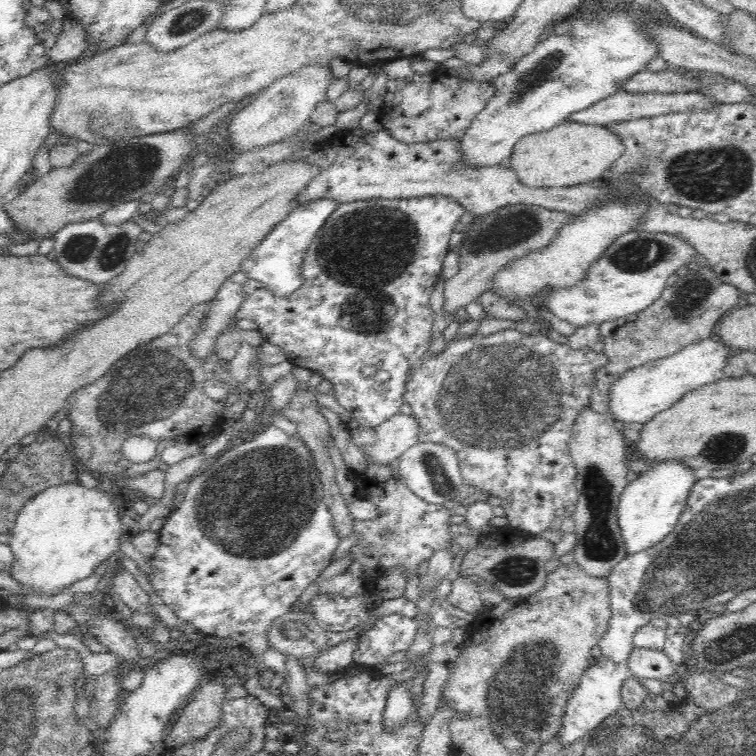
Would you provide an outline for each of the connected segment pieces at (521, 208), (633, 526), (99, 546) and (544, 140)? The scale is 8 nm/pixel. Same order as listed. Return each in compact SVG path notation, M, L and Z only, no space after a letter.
M510 204L510 206L504 206L504 208L498 208L490 214L475 218L468 226L463 230L463 239L460 244L454 249L459 256L459 271L452 278L445 281L444 284L444 302L443 309L452 314L455 320L456 310L463 309L466 304L470 304L484 291L492 288L492 280L498 272L502 272L508 264L512 264L516 258L522 258L522 256L528 256L530 252L536 252L536 250L542 250L546 248L554 236L558 236L558 232L562 230L564 224L568 222L574 222L576 215L569 212L550 210L548 208L542 208L535 204Z
M662 460L625 486L617 509L628 555L653 548L674 531L695 480L694 468L677 460Z
M60 484L46 488L26 502L17 514L9 542L14 555L11 577L18 584L30 588L34 593L50 597L92 576L100 565L116 558L120 551L119 541L125 537L120 523L121 512L118 511L120 503L115 502L120 491L108 484L101 487L103 488L84 488L80 484Z
M566 120L548 131L523 136L515 142L510 155L510 168L518 175L520 183L530 188L568 187L589 182L600 182L609 166L624 152L625 146L617 134L612 134L605 126L586 125Z

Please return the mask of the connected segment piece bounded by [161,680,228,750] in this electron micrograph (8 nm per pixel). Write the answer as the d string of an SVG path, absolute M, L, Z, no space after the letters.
M204 681L184 703L183 712L176 723L169 727L161 744L170 750L206 738L206 734L220 724L221 706L227 690L222 682Z

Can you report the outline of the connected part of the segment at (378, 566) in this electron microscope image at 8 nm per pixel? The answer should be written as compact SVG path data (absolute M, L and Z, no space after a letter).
M368 460L367 469L363 472L348 469L348 476L356 482L357 498L370 501L381 512L370 520L353 521L353 531L361 538L351 548L350 557L354 560L346 569L346 572L366 584L366 591L370 594L376 592L376 584L387 571L404 567L409 573L415 573L421 562L429 561L440 550L454 547L451 526L448 524L452 510L416 496L397 475L394 463L378 464Z

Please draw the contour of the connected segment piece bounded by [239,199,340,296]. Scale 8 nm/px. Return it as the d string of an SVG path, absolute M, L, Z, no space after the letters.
M319 199L298 204L290 211L284 220L274 225L274 228L264 237L264 240L252 249L252 252L241 262L239 268L247 278L257 280L272 290L276 296L290 296L304 282L302 262L310 244L314 240L326 219L338 206L338 201Z

